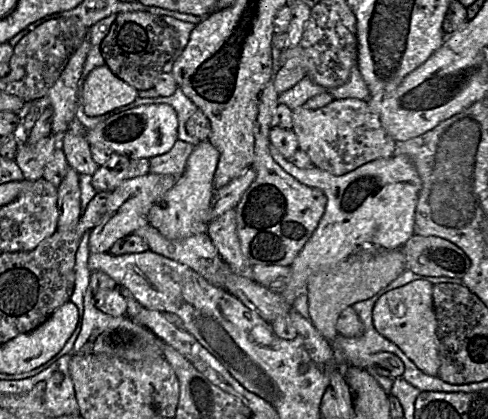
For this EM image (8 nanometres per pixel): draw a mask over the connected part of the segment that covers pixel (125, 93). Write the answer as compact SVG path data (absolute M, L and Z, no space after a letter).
M106 64L94 68L82 87L84 113L90 117L125 106L138 97L138 90L115 76Z

